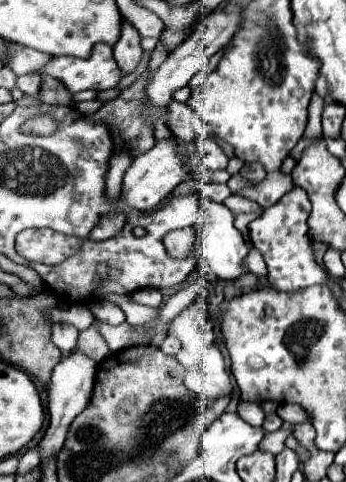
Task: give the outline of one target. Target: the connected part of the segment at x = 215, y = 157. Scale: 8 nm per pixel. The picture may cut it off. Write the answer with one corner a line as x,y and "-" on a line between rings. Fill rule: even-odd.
209,136
197,138
195,150
197,150
197,154
199,154
201,160
203,160
203,164
205,164
209,170
223,170
223,168
227,168
229,158
223,154
223,150
221,150

